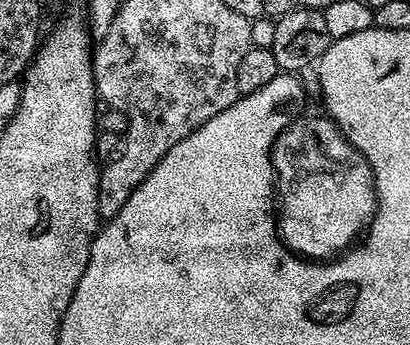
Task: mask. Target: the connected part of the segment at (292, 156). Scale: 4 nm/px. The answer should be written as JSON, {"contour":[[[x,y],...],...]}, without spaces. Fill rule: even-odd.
{"contour":[[[318,114],[311,118],[302,117],[295,117],[274,139],[272,157],[276,198],[280,203],[276,210],[278,237],[300,258],[312,262],[329,262],[351,249],[369,227],[370,219],[378,206],[378,197],[374,191],[374,173],[363,161],[361,152],[342,135],[333,118],[321,118]]]}

